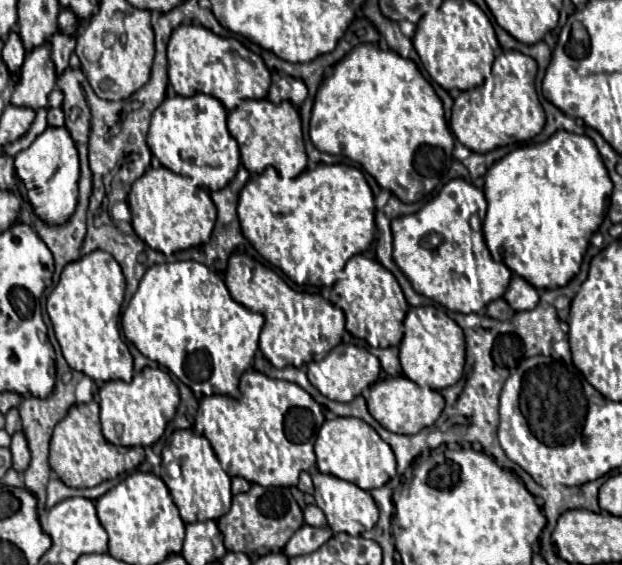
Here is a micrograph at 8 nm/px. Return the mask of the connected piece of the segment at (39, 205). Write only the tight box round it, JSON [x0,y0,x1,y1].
[16,126,80,224]

